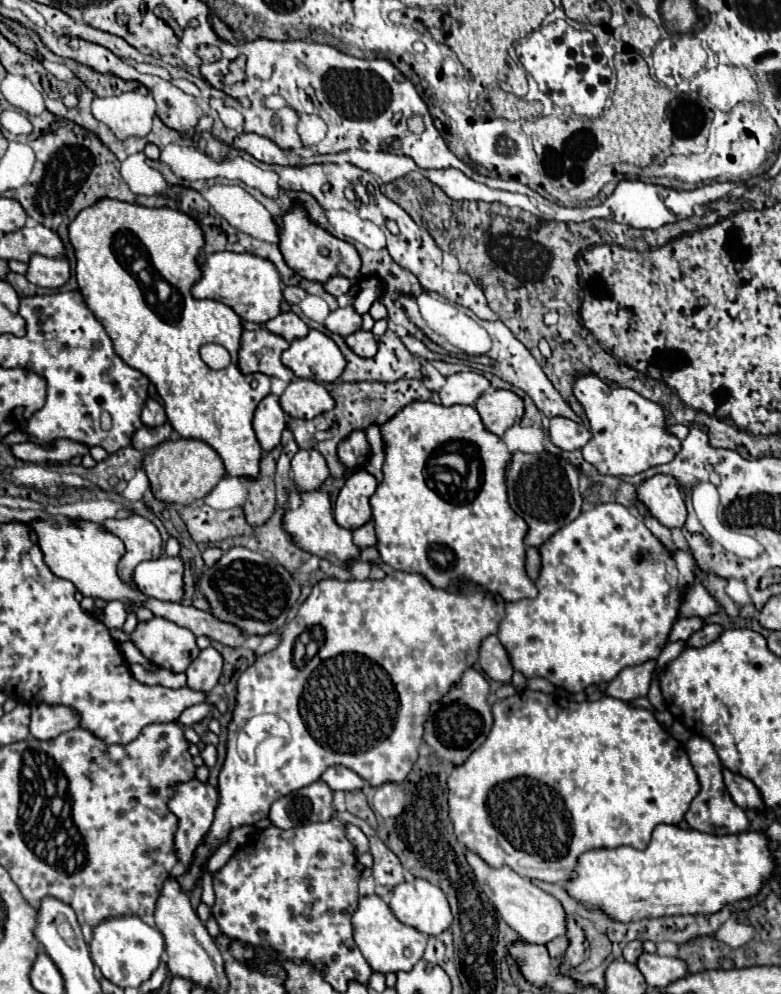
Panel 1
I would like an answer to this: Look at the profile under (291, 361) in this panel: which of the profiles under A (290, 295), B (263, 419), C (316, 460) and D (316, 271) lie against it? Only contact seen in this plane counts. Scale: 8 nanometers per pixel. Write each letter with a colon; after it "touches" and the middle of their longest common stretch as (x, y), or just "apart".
A: apart
B: apart
C: apart
D: apart

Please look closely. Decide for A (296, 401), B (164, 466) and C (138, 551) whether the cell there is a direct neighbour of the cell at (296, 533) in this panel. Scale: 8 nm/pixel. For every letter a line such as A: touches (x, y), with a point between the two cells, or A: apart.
A: apart
B: apart
C: apart

